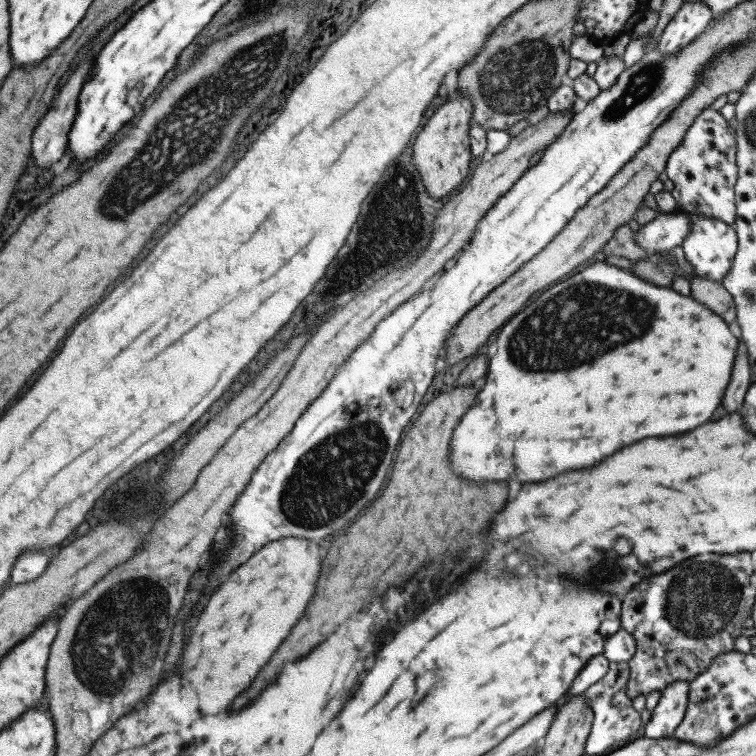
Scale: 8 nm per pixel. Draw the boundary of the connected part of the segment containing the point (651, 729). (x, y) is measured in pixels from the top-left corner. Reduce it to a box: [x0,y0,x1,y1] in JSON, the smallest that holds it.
[643,681,687,738]

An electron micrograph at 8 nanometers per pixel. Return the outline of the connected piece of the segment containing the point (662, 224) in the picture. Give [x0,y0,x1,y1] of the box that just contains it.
[634,212,690,255]

